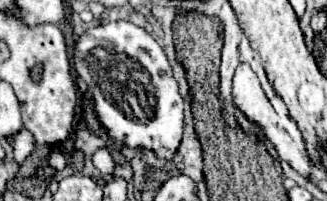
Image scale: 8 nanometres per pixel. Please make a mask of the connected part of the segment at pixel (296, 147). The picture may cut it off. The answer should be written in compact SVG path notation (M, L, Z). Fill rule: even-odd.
M240 64L236 74L234 74L234 84L232 84L232 100L234 100L234 106L250 120L254 122L266 140L272 142L272 146L276 148L278 156L282 160L286 160L296 172L300 172L302 176L308 176L310 174L310 160L306 160L306 148L304 148L304 140L302 140L302 134L298 132L298 126L294 124L294 120L288 122L288 118L280 118L280 114L272 108L272 104L268 102L264 90L260 88L258 84L258 76L254 76L254 72L246 66L246 64Z

